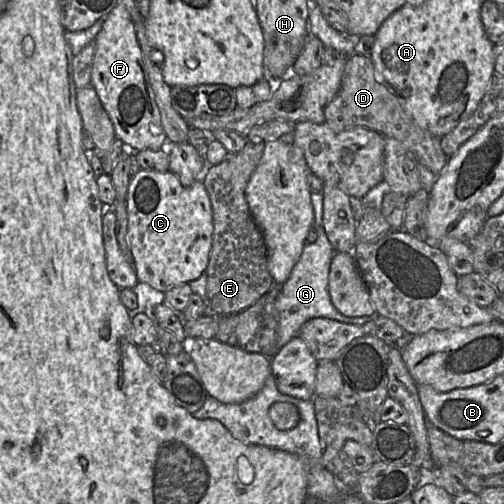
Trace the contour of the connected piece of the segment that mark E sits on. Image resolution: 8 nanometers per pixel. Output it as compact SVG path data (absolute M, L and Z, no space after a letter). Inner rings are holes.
M248 140L241 151L237 153L228 152L219 164L207 165L204 186L211 201L214 231L209 263L206 269L207 286L204 299L204 316L239 313L255 304L274 284L268 270L267 248L264 237L251 215L245 195L248 182L259 164L264 148L265 141L253 142Z

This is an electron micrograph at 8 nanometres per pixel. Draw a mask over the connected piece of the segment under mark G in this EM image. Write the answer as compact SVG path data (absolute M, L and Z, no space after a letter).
M317 228L318 238L314 243L305 243L301 257L294 266L289 279L281 285L275 307L279 314L276 353L293 338L298 337L301 326L313 318L328 318L343 323L362 326L373 316L348 317L341 314L332 304L328 292L328 278L332 257L336 252L330 244L324 228Z

